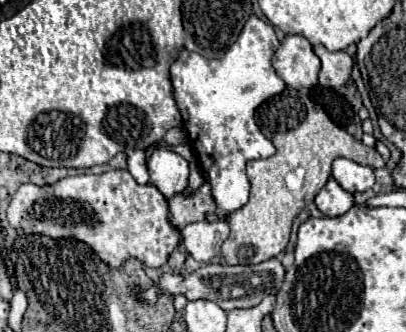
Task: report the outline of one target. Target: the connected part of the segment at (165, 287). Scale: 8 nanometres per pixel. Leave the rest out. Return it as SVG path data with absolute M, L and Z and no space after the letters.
M271 258L265 260L261 264L255 266L221 266L221 264L207 264L203 268L199 268L193 274L187 274L185 278L181 278L181 274L163 274L161 282L155 284L153 288L145 290L141 294L143 300L147 300L149 304L157 302L159 294L185 294L187 300L211 300L215 304L219 304L225 312L235 310L235 308L251 308L257 306L265 296L269 294L277 294L281 288L281 282L285 278L285 268L281 264L279 258Z

